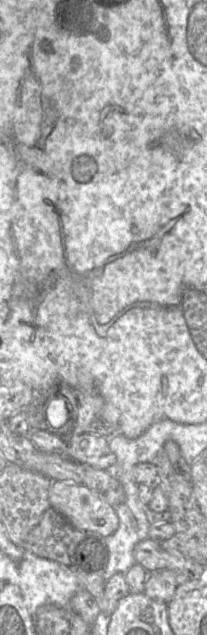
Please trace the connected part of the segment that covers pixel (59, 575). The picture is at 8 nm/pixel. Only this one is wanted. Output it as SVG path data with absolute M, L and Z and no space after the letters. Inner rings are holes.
M25 550L19 565L19 585L32 615L46 604L70 606L74 594L82 589L78 577L57 561Z

